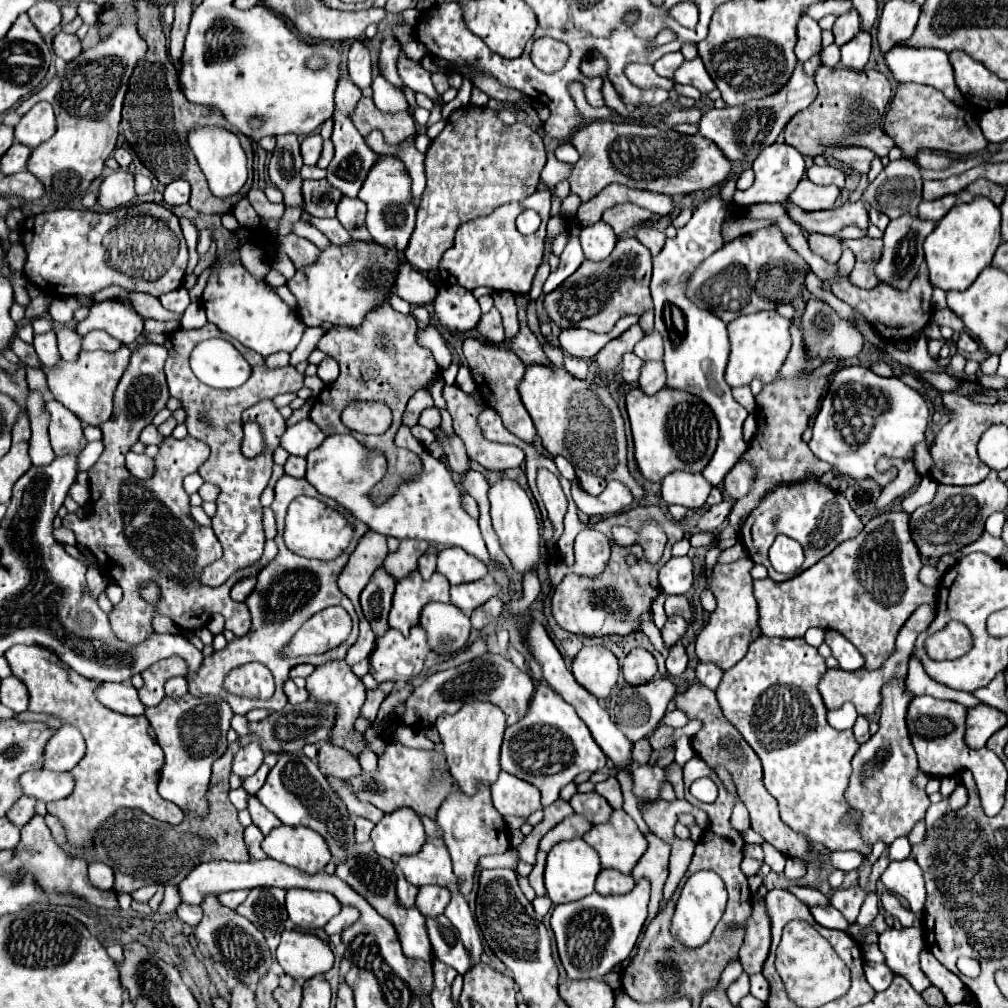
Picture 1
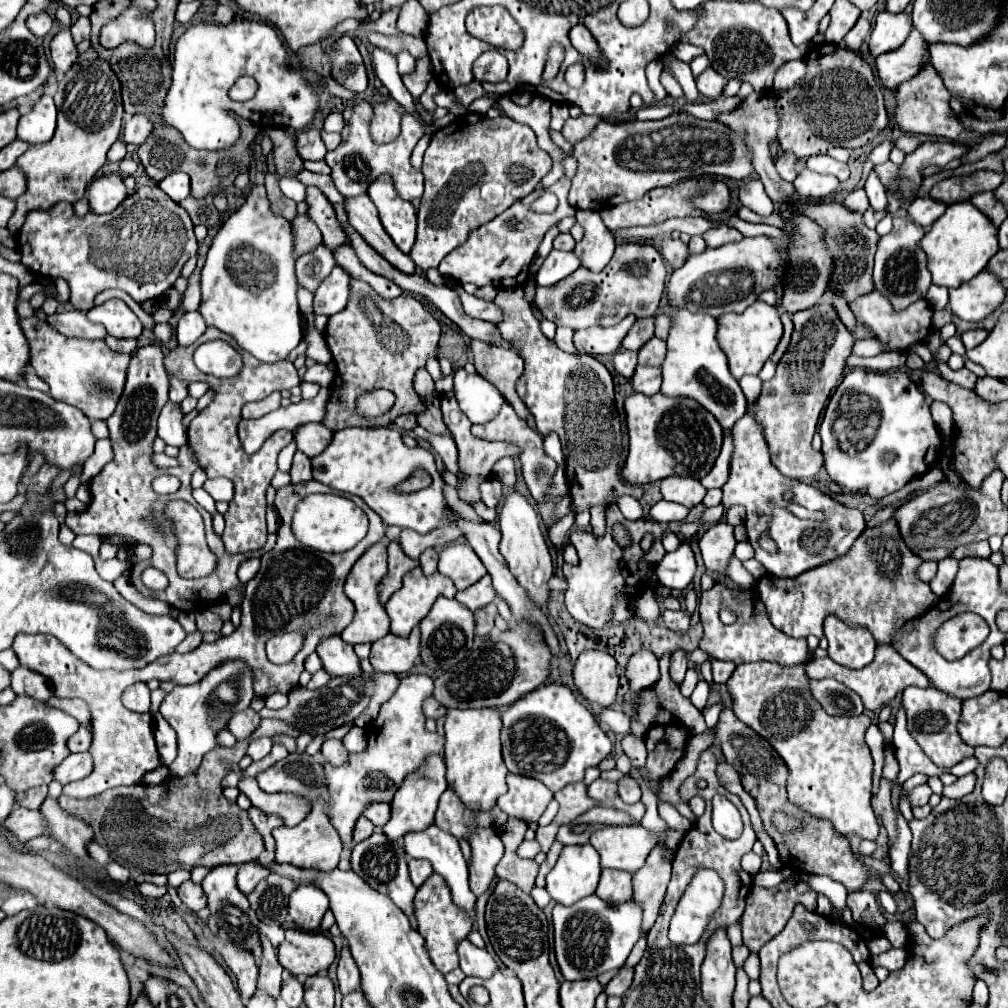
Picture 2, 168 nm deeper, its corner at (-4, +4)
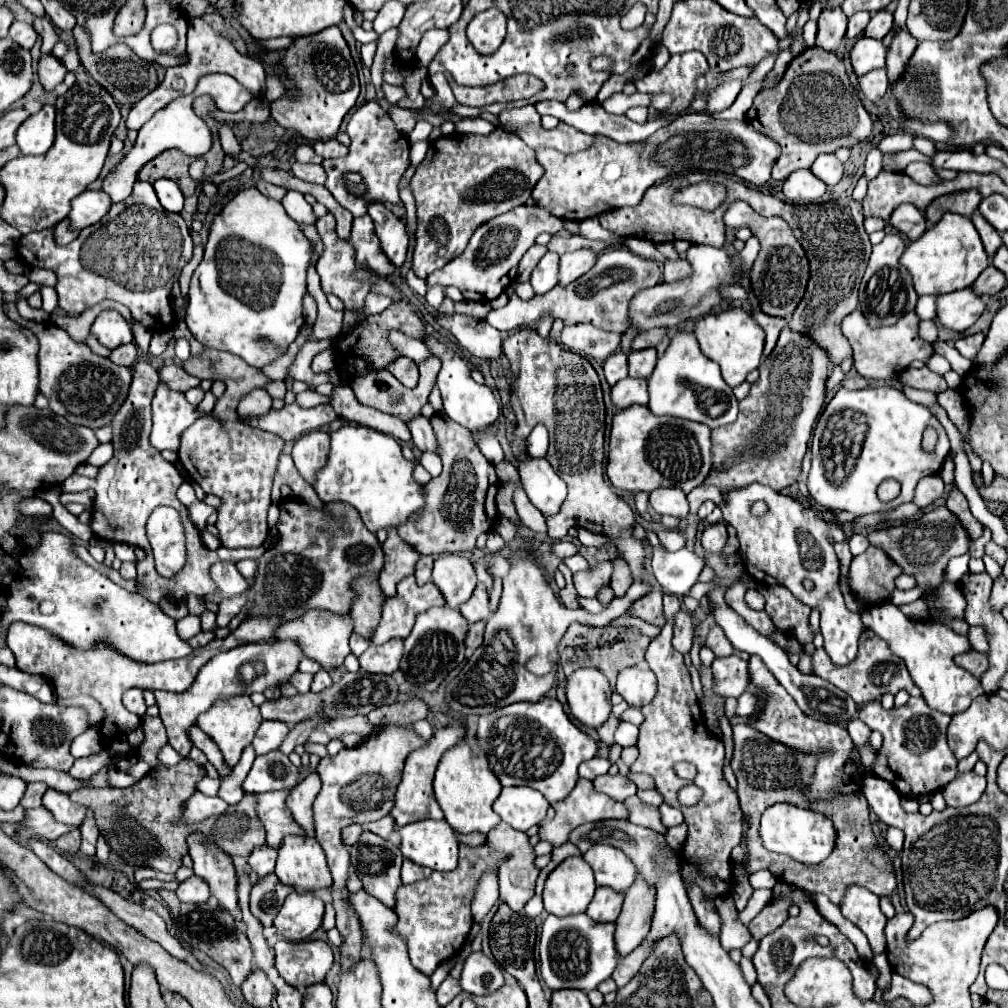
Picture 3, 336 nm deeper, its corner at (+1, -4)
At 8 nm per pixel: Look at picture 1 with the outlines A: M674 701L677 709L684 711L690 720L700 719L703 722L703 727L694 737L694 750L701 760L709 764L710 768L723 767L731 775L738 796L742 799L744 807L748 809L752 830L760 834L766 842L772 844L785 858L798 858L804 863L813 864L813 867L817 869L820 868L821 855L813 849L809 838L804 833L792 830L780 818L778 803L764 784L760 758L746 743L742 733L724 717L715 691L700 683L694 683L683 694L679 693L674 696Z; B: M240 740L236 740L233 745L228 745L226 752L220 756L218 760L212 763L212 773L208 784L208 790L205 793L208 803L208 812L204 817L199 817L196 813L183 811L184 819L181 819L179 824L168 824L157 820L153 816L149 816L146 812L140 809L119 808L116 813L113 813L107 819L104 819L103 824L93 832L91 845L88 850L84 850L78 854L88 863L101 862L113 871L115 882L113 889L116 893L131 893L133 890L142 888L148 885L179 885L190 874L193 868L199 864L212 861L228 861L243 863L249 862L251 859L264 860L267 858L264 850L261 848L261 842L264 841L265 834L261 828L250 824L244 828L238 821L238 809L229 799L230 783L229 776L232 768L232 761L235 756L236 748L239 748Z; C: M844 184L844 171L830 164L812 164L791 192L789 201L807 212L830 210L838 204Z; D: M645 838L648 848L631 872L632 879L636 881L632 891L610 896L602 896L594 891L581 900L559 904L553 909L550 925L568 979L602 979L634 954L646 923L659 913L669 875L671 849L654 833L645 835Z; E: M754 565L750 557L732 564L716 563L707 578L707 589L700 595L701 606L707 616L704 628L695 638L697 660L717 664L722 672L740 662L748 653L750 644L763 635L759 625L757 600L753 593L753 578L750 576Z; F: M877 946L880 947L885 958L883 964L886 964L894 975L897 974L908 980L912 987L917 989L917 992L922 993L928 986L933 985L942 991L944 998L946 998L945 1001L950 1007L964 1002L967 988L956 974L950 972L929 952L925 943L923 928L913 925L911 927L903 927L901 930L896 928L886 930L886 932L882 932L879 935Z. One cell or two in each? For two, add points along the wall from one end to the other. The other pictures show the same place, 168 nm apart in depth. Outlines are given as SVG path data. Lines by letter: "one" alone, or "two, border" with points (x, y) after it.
A: one
B: two, border (245, 828), (242, 832), (242, 839), (251, 858)
C: two, border (805, 175), (815, 183), (821, 185), (832, 184), (840, 189)
D: two, border (636, 883), (640, 879), (645, 878), (650, 885), (646, 917), (648, 921)
E: two, border (708, 587), (715, 598), (716, 605), (707, 615)
F: two, border (926, 949), (919, 955), (919, 963), (921, 969), (933, 984)

